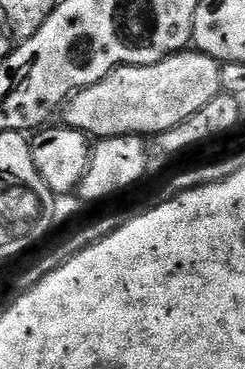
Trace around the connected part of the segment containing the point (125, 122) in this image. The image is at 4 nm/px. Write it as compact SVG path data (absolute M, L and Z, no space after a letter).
M197 51L174 53L171 57L160 59L151 65L121 65L113 69L100 83L79 89L60 109L60 117L72 129L89 135L94 139L103 137L133 137L135 135L159 135L176 128L202 107L212 101L213 97L223 92L222 65L216 59Z

